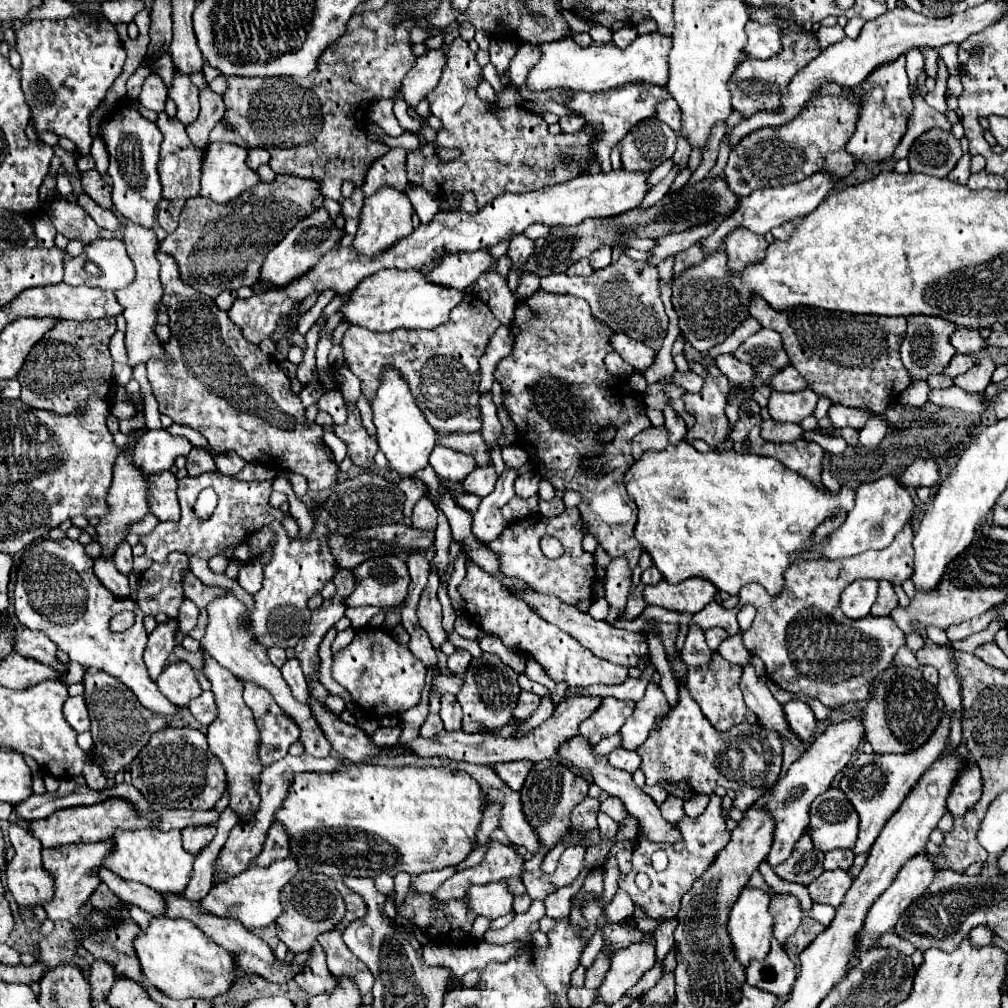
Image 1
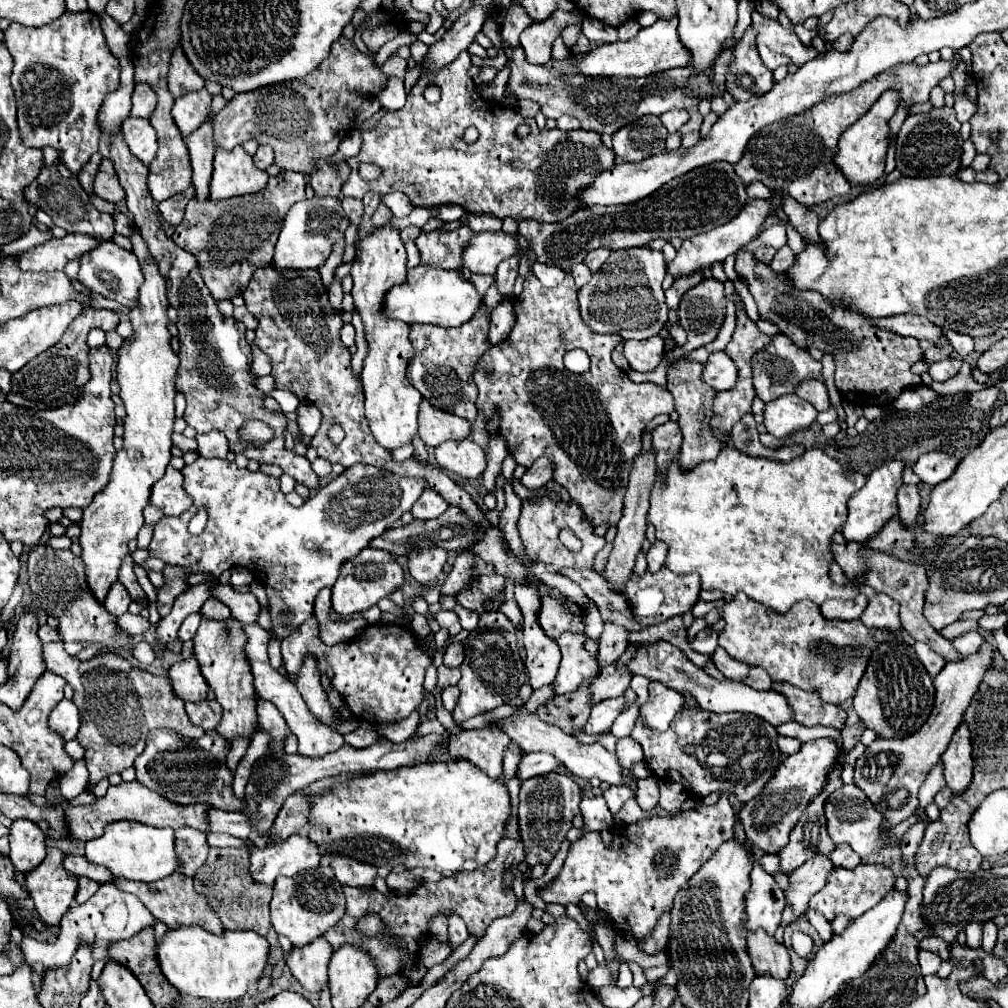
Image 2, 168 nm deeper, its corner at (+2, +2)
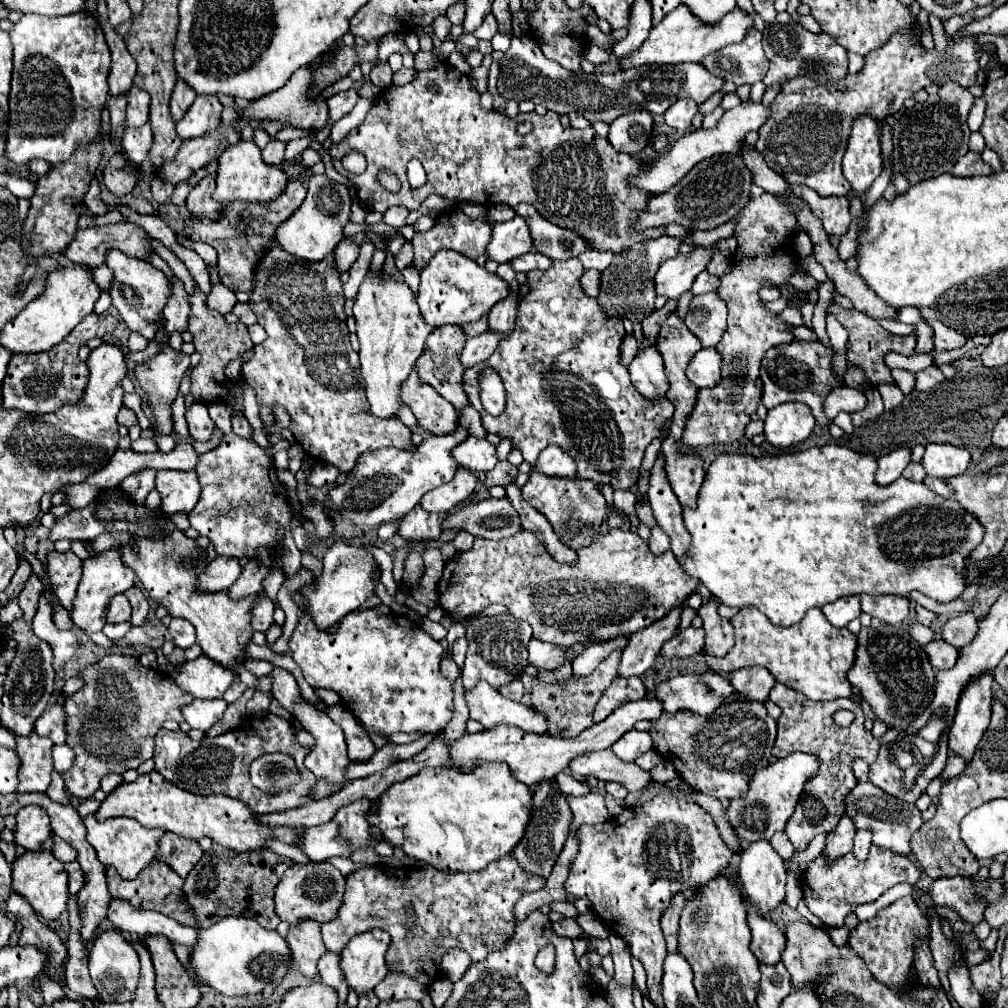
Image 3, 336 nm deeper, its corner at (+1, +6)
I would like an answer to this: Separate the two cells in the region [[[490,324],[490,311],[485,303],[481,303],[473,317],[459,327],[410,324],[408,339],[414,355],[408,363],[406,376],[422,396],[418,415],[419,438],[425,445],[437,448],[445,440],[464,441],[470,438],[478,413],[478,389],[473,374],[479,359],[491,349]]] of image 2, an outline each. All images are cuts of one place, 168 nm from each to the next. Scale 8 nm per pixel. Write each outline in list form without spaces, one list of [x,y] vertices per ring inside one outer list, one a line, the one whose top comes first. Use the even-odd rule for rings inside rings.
[[[481,303],[481,306],[475,310],[473,317],[459,327],[439,327],[424,323],[410,324],[408,339],[413,347],[414,355],[408,363],[406,376],[409,378],[410,383],[413,384],[413,387],[419,391],[422,400],[428,401],[428,404],[440,409],[440,412],[451,413],[456,417],[467,419],[473,424],[478,413],[476,406],[478,389],[475,385],[473,374],[479,359],[491,349],[491,343],[489,342],[490,324],[490,311],[488,311],[485,303]]]
[[[426,400],[420,403],[418,420],[419,438],[432,448],[437,448],[445,440],[464,441],[472,433],[470,421],[440,412],[440,409],[432,407]]]

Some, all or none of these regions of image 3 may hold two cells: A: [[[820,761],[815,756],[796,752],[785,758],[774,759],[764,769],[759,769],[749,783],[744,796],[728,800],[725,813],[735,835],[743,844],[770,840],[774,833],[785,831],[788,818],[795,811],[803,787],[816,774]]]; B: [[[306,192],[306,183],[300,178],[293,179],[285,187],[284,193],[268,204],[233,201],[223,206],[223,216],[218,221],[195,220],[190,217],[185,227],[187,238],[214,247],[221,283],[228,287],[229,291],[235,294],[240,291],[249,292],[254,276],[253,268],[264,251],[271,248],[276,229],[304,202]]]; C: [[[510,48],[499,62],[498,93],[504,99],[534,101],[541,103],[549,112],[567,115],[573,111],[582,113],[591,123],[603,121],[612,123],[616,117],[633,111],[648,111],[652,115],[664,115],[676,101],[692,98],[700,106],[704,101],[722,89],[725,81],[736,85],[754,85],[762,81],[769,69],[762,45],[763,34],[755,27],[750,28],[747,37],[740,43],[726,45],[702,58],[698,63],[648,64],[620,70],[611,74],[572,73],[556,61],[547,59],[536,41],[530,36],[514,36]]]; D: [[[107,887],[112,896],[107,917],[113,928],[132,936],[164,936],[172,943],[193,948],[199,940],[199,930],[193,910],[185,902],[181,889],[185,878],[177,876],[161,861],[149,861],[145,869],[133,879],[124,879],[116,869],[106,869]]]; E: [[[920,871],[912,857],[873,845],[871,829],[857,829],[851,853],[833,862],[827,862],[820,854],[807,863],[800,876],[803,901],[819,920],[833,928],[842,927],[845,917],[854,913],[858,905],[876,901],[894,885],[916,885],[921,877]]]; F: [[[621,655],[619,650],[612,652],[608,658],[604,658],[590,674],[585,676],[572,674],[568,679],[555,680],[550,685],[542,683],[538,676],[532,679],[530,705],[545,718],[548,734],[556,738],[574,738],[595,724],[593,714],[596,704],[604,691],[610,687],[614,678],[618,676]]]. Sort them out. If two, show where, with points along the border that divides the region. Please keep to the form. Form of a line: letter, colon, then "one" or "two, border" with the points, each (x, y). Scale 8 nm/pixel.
A: one
B: one
C: two, border (699, 61), (708, 71), (715, 76), (719, 76), (724, 82)
D: two, border (112, 900), (121, 899), (136, 909), (149, 909), (161, 912), (197, 929)
E: two, border (872, 844), (869, 847), (866, 858), (858, 859), (851, 851)
F: one

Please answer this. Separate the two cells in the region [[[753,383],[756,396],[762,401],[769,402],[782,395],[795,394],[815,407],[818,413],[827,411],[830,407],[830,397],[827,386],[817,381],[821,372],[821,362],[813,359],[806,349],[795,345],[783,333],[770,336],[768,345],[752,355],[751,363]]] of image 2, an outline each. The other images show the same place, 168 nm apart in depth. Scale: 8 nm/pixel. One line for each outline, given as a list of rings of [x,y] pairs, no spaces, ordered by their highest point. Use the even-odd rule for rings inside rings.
[[[783,333],[771,335],[768,345],[764,345],[760,351],[752,355],[750,365],[756,396],[764,402],[772,401],[782,395],[794,394],[794,389],[800,381],[807,378],[817,380],[818,375],[822,373],[821,362],[813,359],[806,349],[799,348]]]
[[[807,378],[796,385],[794,394],[811,403],[818,413],[822,413],[830,407],[830,397],[827,391],[827,386],[822,382]]]

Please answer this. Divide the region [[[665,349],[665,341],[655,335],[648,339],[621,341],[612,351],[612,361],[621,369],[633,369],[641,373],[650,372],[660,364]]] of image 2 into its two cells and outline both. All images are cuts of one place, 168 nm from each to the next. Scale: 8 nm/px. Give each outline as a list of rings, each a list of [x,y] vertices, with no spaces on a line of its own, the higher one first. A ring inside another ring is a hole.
[[[655,335],[648,339],[624,341],[623,355],[630,369],[641,373],[650,372],[660,364],[665,349],[665,341]]]
[[[624,341],[616,345],[615,349],[612,351],[612,361],[621,369],[621,371],[628,371],[631,366],[629,365],[629,362],[627,359],[625,359],[623,355],[623,347],[624,347]]]

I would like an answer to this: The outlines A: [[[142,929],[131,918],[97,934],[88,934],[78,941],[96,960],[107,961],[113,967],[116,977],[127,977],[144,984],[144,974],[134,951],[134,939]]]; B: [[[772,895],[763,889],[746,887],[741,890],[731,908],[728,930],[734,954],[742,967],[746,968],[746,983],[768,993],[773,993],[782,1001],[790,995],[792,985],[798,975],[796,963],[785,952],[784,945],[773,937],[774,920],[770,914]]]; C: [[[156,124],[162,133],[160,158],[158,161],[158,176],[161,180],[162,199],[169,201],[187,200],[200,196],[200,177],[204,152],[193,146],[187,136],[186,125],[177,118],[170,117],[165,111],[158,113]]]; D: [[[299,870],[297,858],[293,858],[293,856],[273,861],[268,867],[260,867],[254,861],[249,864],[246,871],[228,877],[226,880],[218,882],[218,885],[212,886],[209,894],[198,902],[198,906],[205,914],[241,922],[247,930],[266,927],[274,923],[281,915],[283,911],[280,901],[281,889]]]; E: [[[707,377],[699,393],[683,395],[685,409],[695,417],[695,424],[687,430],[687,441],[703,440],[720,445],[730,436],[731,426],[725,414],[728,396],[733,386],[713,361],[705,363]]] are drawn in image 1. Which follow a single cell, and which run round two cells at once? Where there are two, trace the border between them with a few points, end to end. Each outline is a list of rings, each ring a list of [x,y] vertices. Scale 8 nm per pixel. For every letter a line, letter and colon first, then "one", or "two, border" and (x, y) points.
A: one
B: two, border (773, 938), (770, 941), (769, 950), (764, 957), (751, 961), (746, 968)
C: one
D: one
E: one

